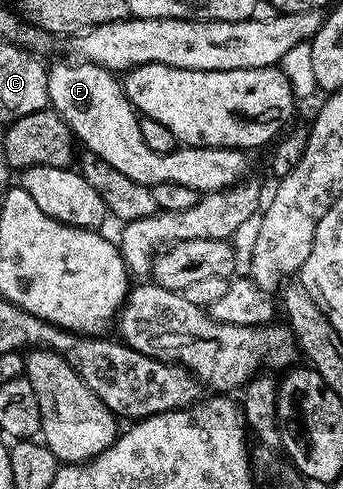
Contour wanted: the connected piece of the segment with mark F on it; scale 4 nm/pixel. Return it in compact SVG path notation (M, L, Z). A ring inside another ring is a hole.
M79 60L78 65L58 61L47 68L49 108L68 123L77 144L87 153L100 155L104 163L116 167L120 175L128 175L132 183L181 183L192 187L199 195L214 193L237 185L247 176L250 161L241 149L196 149L179 147L170 153L152 151L140 135L140 117L134 104L126 97L123 82L111 70Z

